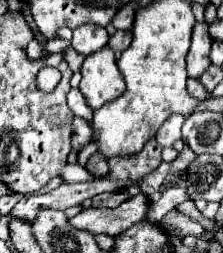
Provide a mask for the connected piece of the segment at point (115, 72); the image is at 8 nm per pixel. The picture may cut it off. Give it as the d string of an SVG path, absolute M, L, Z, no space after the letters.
M108 45L90 53L84 59L80 73L80 91L92 109L98 109L106 101L124 93L124 79L116 63L116 53Z

